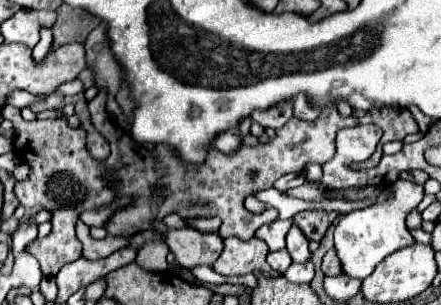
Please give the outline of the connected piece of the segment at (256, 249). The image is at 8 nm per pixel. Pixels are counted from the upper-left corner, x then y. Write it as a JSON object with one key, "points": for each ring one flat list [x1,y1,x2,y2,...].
{"points":[[231,236,231,238,225,238,225,250,211,268,217,274,225,274,225,276,243,276,255,270,267,272,269,276,279,276,267,264,267,254,269,254,269,248,263,240,251,238,243,242]]}

